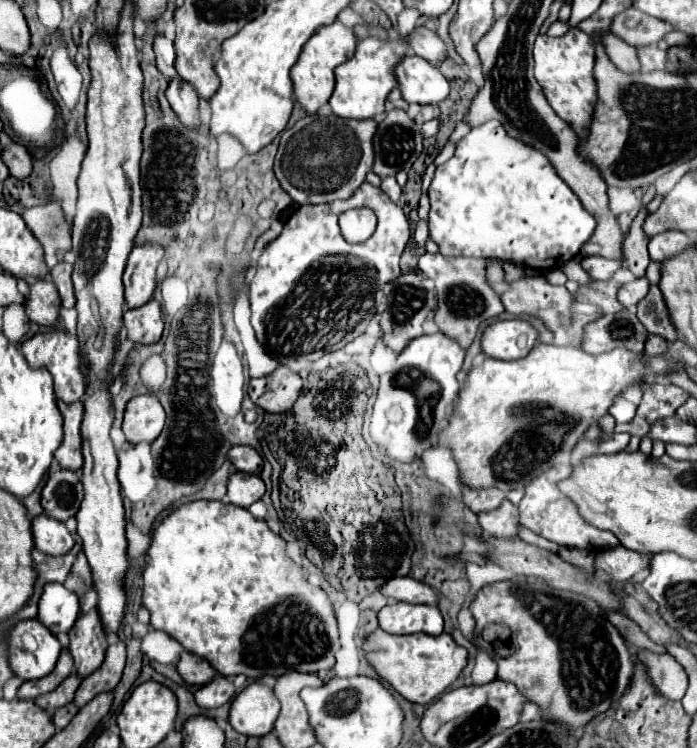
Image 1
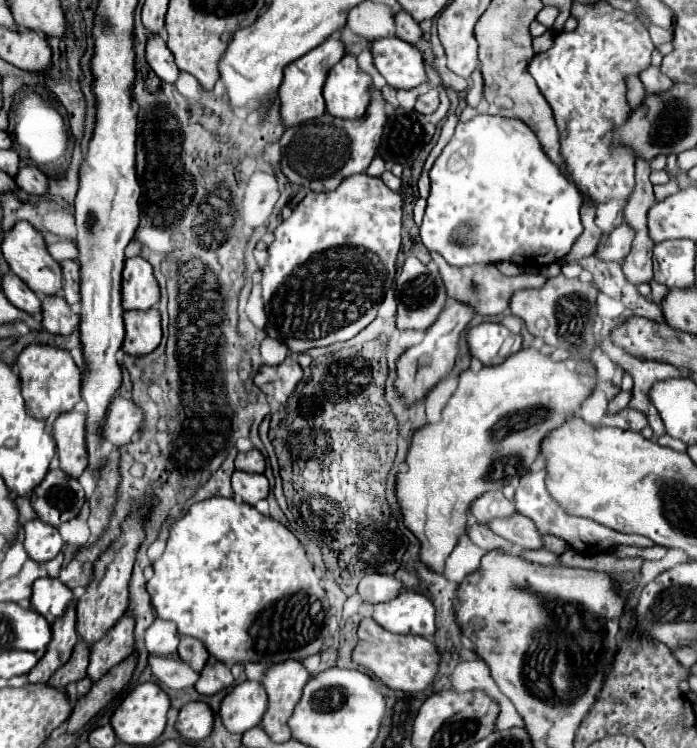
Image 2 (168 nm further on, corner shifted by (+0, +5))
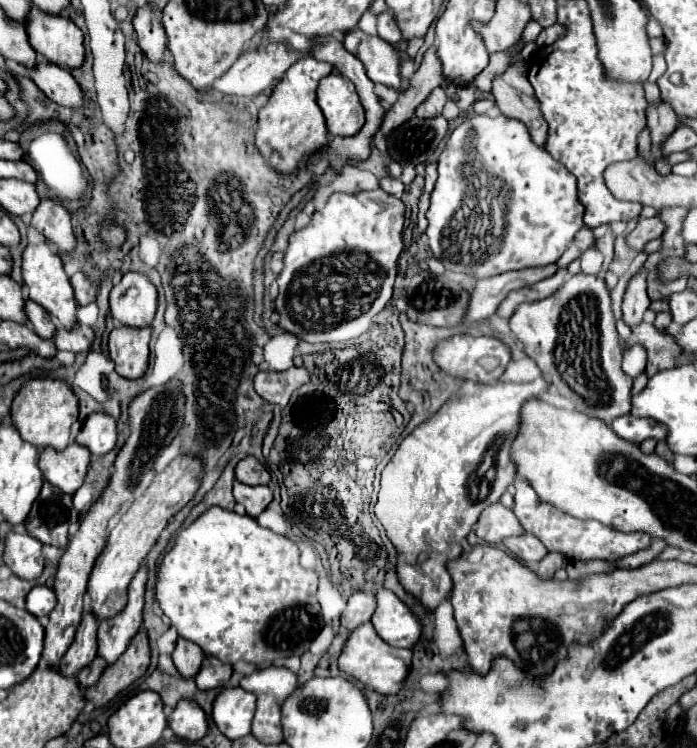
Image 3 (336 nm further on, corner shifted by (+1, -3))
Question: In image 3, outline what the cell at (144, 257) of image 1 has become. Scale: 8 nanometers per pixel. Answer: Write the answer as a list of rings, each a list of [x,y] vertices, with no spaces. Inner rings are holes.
[[[129,272],[113,286],[109,294],[111,316],[123,326],[147,328],[151,326],[157,310],[157,290],[147,276]]]

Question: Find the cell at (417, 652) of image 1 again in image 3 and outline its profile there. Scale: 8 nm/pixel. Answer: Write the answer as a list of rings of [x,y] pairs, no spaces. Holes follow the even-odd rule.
[[[365,622],[349,634],[337,664],[345,674],[349,674],[355,680],[363,682],[371,690],[375,690],[379,694],[395,694],[403,686],[403,682],[407,678],[407,672],[411,668],[411,650],[389,646],[387,642],[383,642],[377,636],[373,624]]]

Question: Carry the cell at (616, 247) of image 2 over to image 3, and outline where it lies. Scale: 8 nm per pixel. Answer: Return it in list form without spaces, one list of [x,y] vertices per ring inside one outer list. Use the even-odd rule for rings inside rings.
[[[655,214],[653,218],[641,218],[637,228],[629,234],[629,246],[635,248],[635,250],[643,250],[643,246],[653,240],[653,238],[661,238],[663,232],[665,232],[665,224],[663,220],[659,218],[659,214]]]

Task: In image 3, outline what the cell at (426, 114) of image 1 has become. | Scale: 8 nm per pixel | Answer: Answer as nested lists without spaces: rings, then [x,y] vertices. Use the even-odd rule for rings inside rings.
[[[437,86],[437,88],[433,90],[433,96],[429,96],[429,98],[417,108],[417,116],[419,116],[419,118],[435,118],[435,116],[441,116],[441,110],[443,110],[443,106],[445,106],[447,100],[449,100],[447,92],[445,92],[441,86]]]

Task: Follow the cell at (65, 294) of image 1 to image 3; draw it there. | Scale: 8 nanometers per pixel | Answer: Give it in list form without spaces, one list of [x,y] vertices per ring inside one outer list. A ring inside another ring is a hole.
[[[77,272],[77,274],[71,278],[71,284],[73,284],[75,298],[77,298],[79,306],[85,306],[85,304],[95,302],[95,298],[97,298],[97,288],[89,282],[89,278],[87,278],[83,272]]]

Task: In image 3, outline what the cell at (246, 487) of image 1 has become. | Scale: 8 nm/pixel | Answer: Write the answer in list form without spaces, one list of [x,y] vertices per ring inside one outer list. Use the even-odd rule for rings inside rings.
[[[235,482],[233,496],[239,504],[245,506],[247,514],[253,516],[253,518],[257,518],[269,506],[269,502],[273,500],[271,488],[267,488],[267,486],[255,486],[253,488],[253,486],[245,486],[241,482]]]

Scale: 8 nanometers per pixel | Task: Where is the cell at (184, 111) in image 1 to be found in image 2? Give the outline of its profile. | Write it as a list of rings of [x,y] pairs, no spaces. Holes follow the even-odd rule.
[[[152,36],[148,40],[148,46],[146,46],[146,60],[148,64],[152,66],[152,70],[158,74],[158,78],[166,84],[176,84],[178,76],[180,76],[180,70],[174,62],[174,56],[172,52],[168,50],[166,42],[162,40],[162,36]]]

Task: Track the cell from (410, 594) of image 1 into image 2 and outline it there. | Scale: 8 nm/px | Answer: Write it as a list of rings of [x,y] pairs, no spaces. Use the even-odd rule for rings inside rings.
[[[388,574],[364,576],[358,584],[358,594],[370,604],[388,602],[388,600],[396,598],[402,590],[404,590],[402,582],[394,576],[388,576]]]

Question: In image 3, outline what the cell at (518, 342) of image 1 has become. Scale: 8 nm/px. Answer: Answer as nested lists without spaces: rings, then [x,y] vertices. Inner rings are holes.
[[[463,334],[463,336],[451,336],[447,340],[439,340],[433,350],[433,360],[449,376],[479,382],[479,384],[491,384],[503,374],[505,366],[511,360],[511,354],[509,354],[509,348],[497,338]]]

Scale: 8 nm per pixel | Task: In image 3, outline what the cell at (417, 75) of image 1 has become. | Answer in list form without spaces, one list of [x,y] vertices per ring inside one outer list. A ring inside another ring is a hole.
[[[355,28],[353,32],[347,32],[343,36],[343,44],[353,56],[357,56],[365,64],[365,72],[373,82],[391,88],[399,86],[399,54],[389,42]]]

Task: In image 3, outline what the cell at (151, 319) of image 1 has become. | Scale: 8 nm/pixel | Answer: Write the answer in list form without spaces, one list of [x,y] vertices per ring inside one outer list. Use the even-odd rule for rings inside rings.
[[[119,326],[113,328],[109,334],[109,356],[115,362],[115,372],[123,378],[141,378],[147,370],[149,362],[149,338],[151,338],[151,328],[127,328]]]

